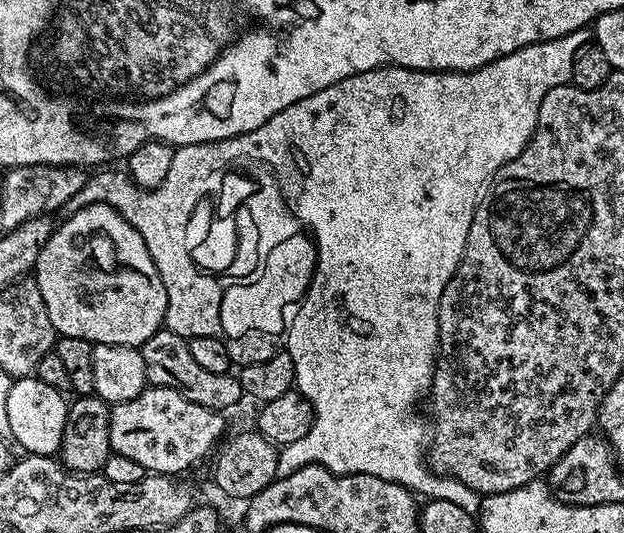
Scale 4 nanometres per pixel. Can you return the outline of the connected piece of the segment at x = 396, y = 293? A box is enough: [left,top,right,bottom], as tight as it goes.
[63,29,591,515]

